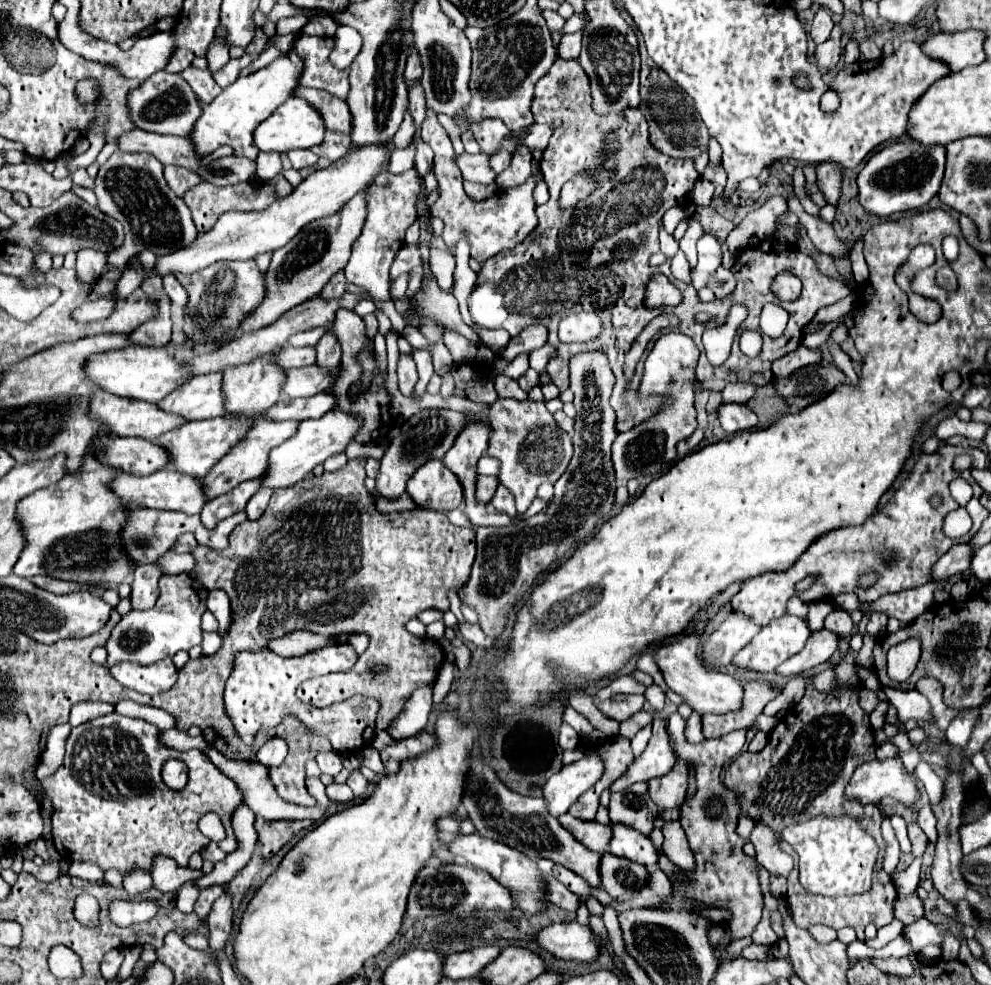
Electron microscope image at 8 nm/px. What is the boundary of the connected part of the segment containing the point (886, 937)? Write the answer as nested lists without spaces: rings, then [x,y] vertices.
[[[895,918],[891,924],[879,928],[879,930],[877,930],[877,936],[875,936],[873,940],[867,940],[867,946],[871,946],[871,948],[883,948],[883,946],[887,946],[891,940],[895,940],[897,936],[901,936],[901,932],[903,932],[903,924]]]

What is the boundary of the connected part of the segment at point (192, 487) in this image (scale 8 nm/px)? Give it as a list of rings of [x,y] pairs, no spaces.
[[[163,468],[149,476],[133,476],[133,474],[117,474],[109,484],[111,490],[123,498],[131,506],[145,506],[145,508],[161,508],[161,510],[179,510],[185,514],[199,514],[205,506],[205,496],[197,478],[183,476],[173,468]]]

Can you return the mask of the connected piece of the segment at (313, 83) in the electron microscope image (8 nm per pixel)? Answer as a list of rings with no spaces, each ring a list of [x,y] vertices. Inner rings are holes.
[[[299,34],[293,44],[293,50],[303,58],[303,72],[299,84],[309,88],[321,88],[341,100],[347,100],[349,72],[339,70],[331,64],[329,54],[333,52],[333,48],[335,44],[332,37]]]

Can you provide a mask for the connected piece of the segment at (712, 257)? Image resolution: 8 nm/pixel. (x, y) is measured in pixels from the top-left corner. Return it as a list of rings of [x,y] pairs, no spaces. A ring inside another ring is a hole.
[[[705,234],[697,242],[697,252],[699,252],[699,262],[697,262],[697,268],[691,270],[691,282],[698,292],[699,288],[703,288],[709,282],[709,276],[713,276],[713,272],[721,266],[721,242],[717,242],[713,236]]]

